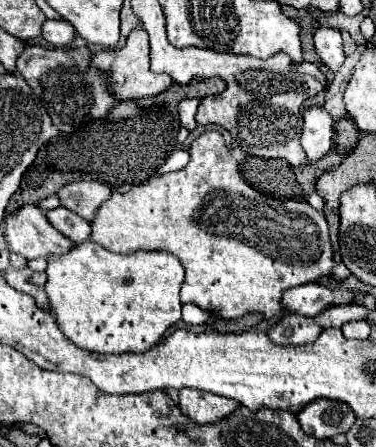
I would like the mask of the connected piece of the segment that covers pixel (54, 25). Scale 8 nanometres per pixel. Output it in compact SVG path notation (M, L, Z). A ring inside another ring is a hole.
M47 20L43 24L43 38L53 46L65 48L65 46L69 46L73 42L75 30L65 20Z

